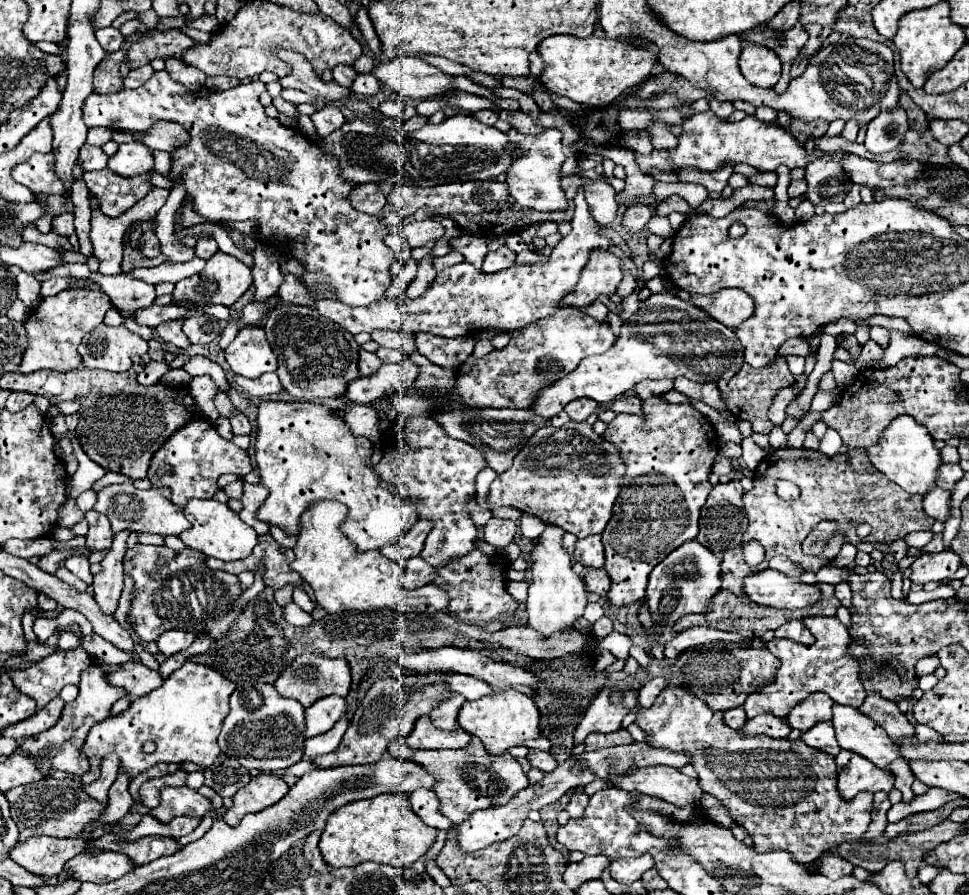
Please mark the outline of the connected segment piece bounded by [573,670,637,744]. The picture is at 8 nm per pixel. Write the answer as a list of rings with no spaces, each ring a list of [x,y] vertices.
[[[611,672],[607,678],[605,688],[597,694],[597,698],[591,702],[589,710],[585,712],[585,718],[577,726],[573,740],[575,744],[583,744],[589,732],[615,732],[621,728],[621,720],[627,712],[633,710],[637,702],[635,692],[631,690],[631,678],[621,672]]]

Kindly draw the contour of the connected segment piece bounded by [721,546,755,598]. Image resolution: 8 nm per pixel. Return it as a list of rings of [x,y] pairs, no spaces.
[[[737,546],[737,548],[727,550],[727,552],[725,552],[725,556],[723,556],[723,562],[721,562],[721,580],[723,580],[723,588],[725,588],[725,590],[731,590],[731,592],[733,592],[733,594],[737,594],[737,596],[747,598],[747,596],[743,594],[741,584],[743,584],[743,578],[745,578],[745,576],[749,576],[749,574],[755,574],[755,568],[751,568],[751,566],[747,566],[747,564],[745,564],[745,560],[743,560],[743,548],[741,548],[741,546]]]

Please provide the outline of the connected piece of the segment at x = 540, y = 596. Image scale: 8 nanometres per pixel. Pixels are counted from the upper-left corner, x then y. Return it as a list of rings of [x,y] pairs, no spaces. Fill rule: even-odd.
[[[557,526],[545,528],[529,552],[533,578],[529,584],[527,620],[529,620],[529,626],[539,630],[543,636],[549,636],[553,632],[563,630],[565,626],[575,624],[575,620],[579,620],[583,616],[583,610],[587,606],[585,584],[571,568],[571,558],[561,544],[563,534],[565,532]]]

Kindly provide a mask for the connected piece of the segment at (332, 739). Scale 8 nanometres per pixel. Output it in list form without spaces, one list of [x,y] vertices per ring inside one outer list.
[[[343,716],[341,722],[337,722],[337,726],[333,726],[333,730],[329,730],[329,732],[325,732],[321,736],[307,738],[305,740],[305,756],[315,758],[319,754],[327,754],[327,752],[337,750],[347,726],[349,726],[349,720],[347,720],[347,716]]]

